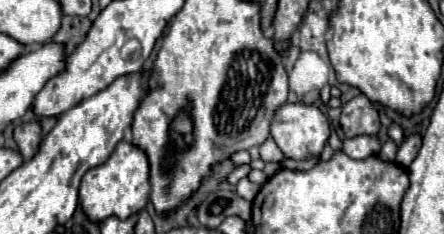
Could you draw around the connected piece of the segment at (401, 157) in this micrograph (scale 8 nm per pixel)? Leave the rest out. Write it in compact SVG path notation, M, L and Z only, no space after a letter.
M412 134L406 137L398 149L398 154L396 154L398 164L408 168L412 164L412 160L416 158L418 150L420 150L420 144L422 144L422 136L420 134Z

